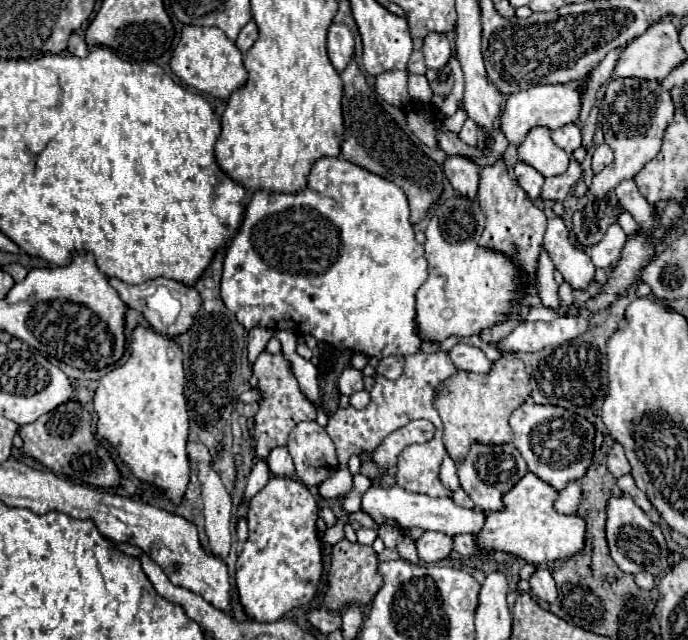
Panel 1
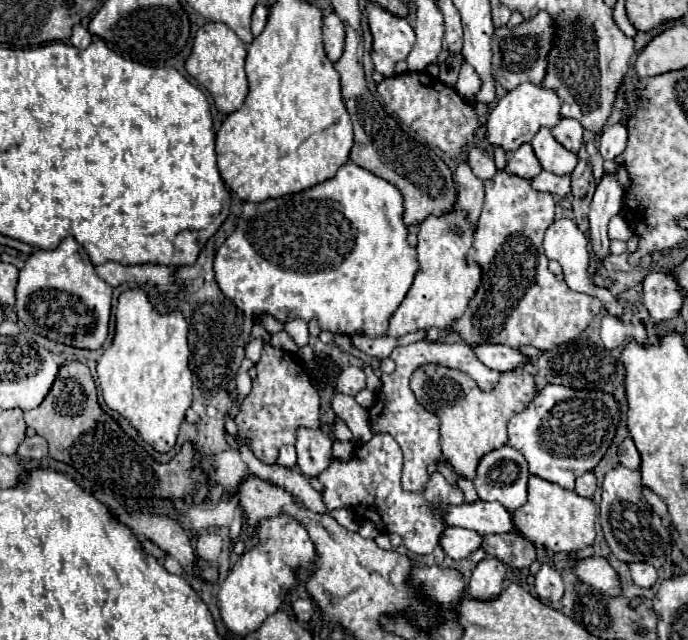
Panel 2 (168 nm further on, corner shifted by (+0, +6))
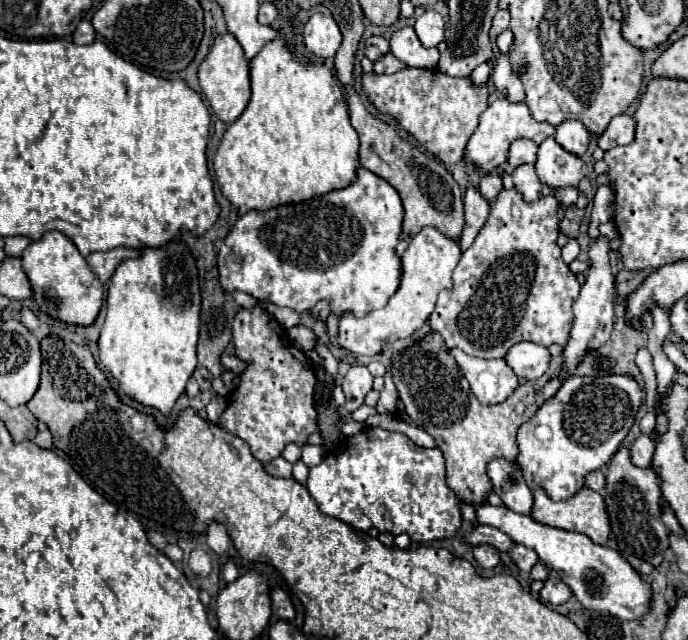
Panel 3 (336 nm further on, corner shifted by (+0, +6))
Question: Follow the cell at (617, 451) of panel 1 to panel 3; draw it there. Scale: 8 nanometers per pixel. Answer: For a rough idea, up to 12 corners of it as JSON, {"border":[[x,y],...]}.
{"border":[[637,436],[631,444],[631,462],[639,468],[651,466],[655,444],[649,436]]}

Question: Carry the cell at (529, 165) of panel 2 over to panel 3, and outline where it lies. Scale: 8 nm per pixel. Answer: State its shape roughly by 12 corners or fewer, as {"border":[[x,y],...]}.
{"border":[[521,138],[509,150],[511,168],[535,164],[537,146]]}

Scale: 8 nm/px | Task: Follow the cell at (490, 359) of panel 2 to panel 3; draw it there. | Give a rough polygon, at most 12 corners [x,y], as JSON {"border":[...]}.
{"border":[[519,342],[505,354],[509,368],[537,380],[549,366],[549,350]]}

